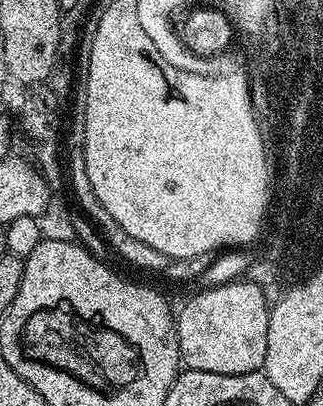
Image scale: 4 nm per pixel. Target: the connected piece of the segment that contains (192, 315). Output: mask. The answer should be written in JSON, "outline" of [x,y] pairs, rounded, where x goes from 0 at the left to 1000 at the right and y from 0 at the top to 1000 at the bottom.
{"outline":[[[697,695],[635,707],[625,714],[635,719],[613,722],[560,768],[554,761],[545,830],[557,845],[557,884],[591,914],[650,921],[762,921],[814,909],[836,739],[827,739],[833,732],[802,697],[777,697]]]}

